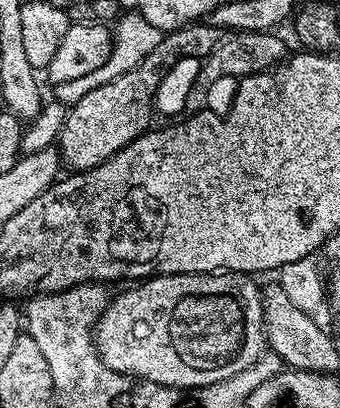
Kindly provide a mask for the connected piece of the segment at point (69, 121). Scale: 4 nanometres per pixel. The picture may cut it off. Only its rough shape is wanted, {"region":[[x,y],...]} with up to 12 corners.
{"region":[[177,28],[135,69],[66,112],[64,164],[89,171],[144,134],[179,58],[208,58],[224,37]]}

